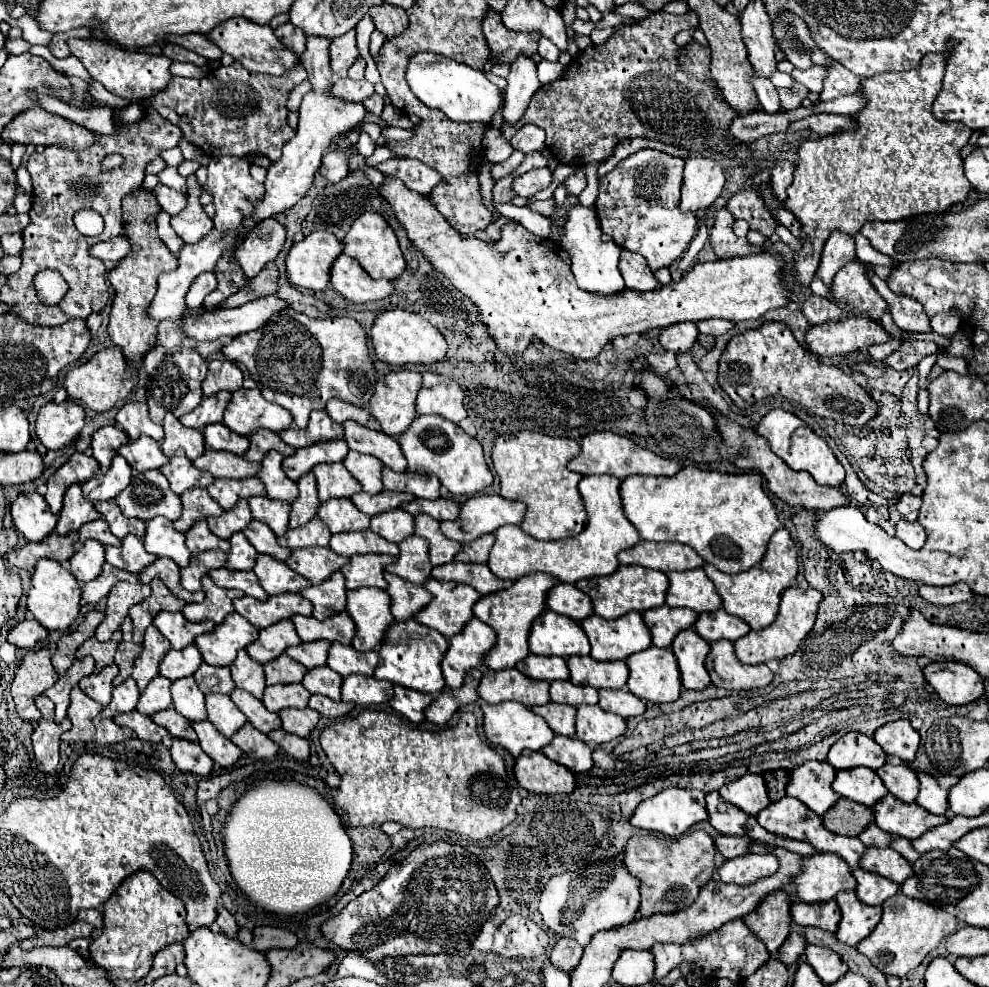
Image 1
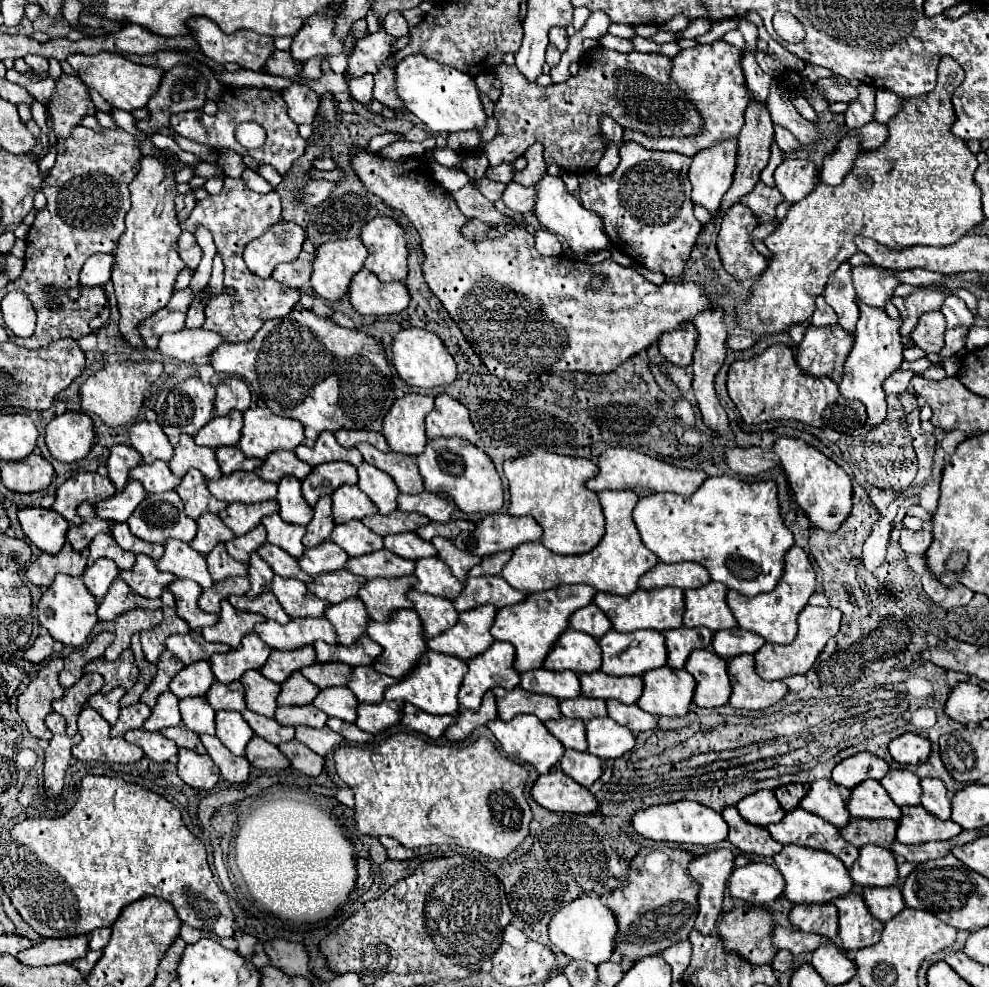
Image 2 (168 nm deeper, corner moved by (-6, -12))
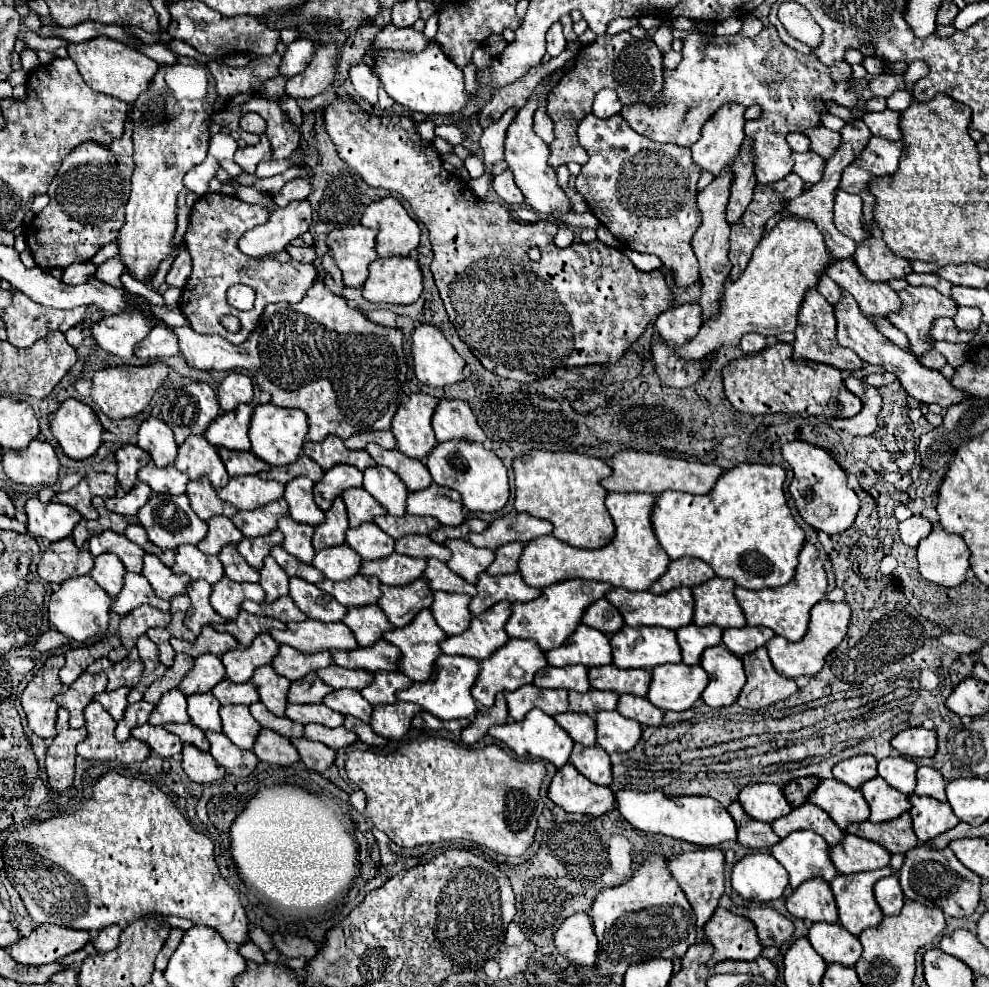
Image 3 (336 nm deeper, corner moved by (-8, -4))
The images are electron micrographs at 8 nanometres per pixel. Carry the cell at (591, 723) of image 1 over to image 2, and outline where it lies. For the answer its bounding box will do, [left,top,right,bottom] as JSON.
[586,717,634,759]

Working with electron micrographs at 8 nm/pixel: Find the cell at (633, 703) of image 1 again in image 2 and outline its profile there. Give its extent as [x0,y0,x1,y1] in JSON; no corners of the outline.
[606,699,658,733]

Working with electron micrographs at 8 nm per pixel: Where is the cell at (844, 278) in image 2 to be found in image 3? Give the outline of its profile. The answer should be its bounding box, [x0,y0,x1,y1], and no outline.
[834,291,968,409]

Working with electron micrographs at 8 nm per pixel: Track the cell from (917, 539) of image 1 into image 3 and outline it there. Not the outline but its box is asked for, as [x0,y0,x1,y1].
[900,515,932,547]

